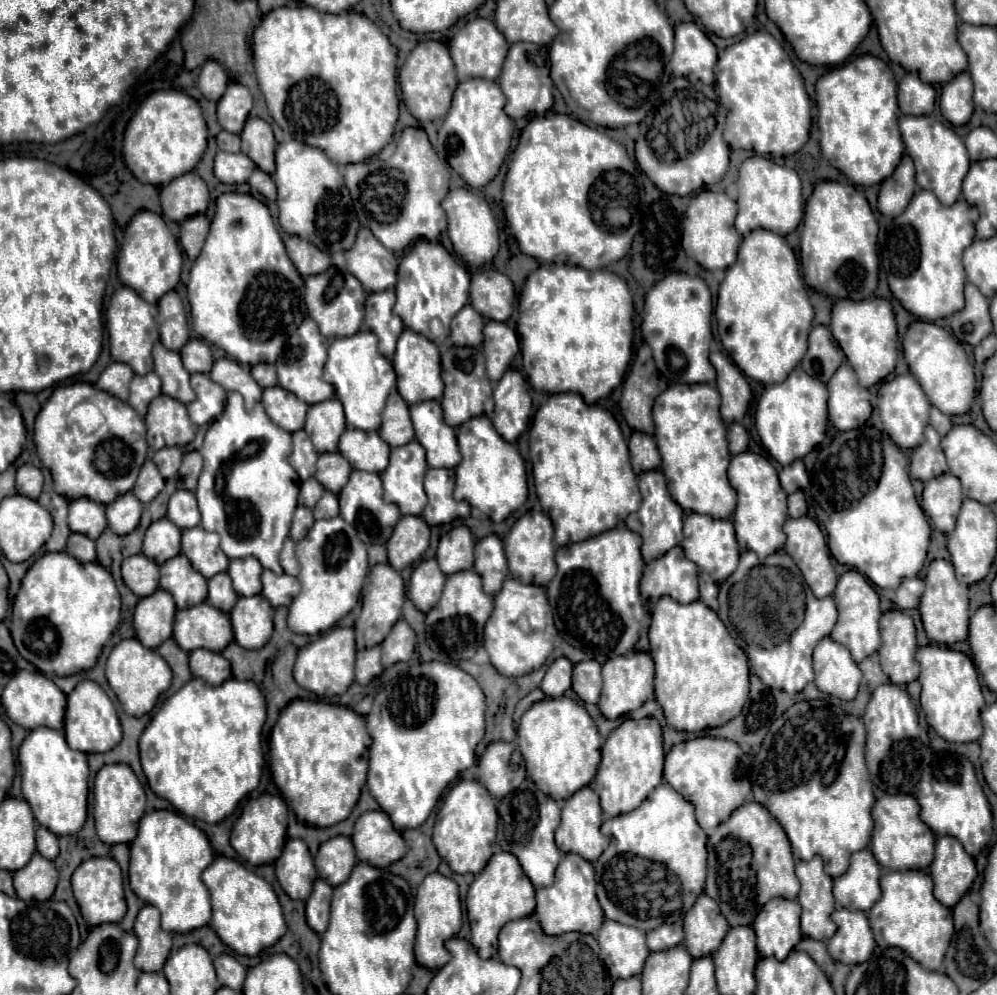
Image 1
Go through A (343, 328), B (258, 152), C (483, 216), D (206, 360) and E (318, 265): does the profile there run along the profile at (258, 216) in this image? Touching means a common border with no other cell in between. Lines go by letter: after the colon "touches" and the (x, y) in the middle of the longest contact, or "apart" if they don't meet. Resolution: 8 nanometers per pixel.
A: touches (304, 297)
B: apart
C: apart
D: touches (204, 341)
E: touches (290, 258)

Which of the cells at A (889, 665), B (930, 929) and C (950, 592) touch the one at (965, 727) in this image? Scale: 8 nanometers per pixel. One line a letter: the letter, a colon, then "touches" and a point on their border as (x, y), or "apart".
A: touches (917, 663)
B: apart
C: touches (940, 644)

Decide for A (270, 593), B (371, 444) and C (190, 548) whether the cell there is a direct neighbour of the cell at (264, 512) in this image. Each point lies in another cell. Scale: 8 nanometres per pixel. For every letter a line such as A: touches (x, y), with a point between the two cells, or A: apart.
A: touches (273, 571)
B: apart
C: touches (219, 540)

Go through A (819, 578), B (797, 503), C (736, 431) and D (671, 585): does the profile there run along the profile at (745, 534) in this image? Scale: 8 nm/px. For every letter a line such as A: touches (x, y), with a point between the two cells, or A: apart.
A: touches (784, 533)
B: touches (787, 506)
C: touches (739, 453)
D: apart

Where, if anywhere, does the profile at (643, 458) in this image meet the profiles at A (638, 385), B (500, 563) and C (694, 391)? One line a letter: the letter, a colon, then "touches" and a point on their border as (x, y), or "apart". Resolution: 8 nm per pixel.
A: touches (643, 432)
B: apart
C: touches (657, 450)

